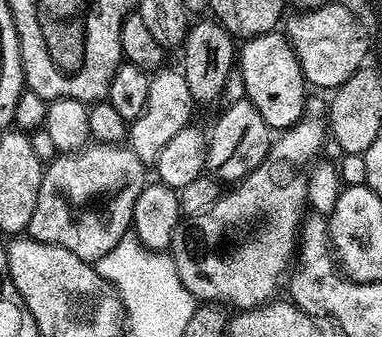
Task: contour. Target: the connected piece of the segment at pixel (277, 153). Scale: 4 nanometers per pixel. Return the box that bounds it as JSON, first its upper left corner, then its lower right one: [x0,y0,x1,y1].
[171,97,327,312]

